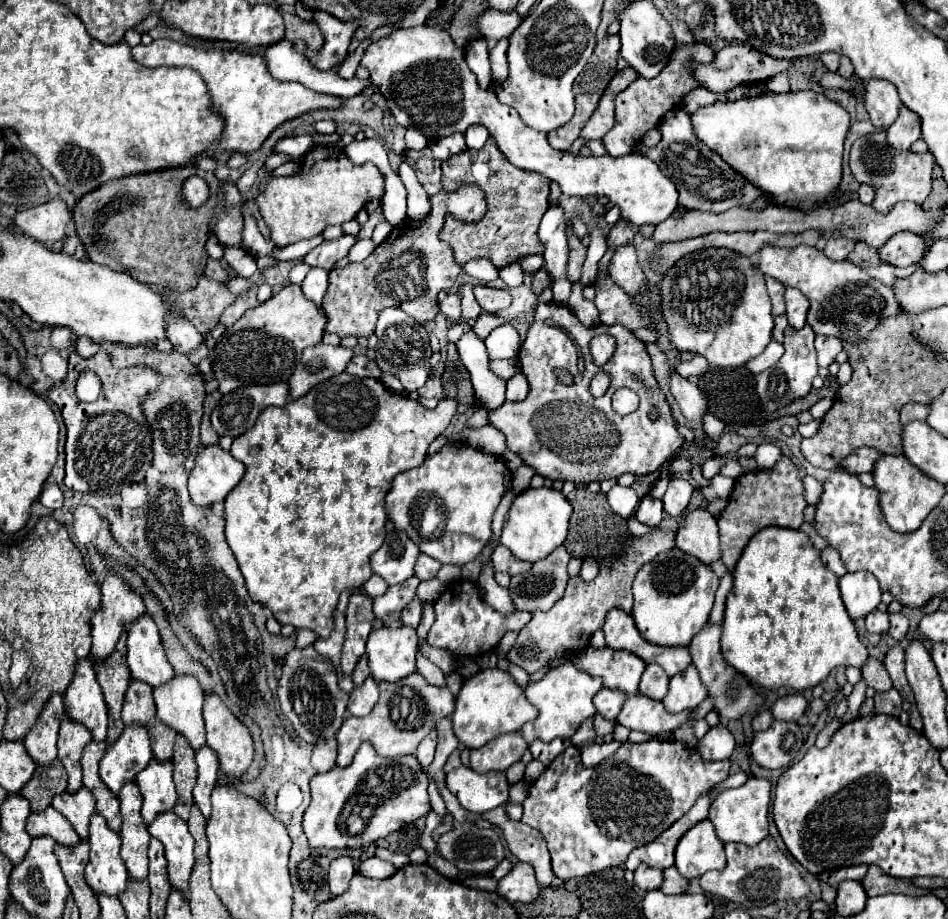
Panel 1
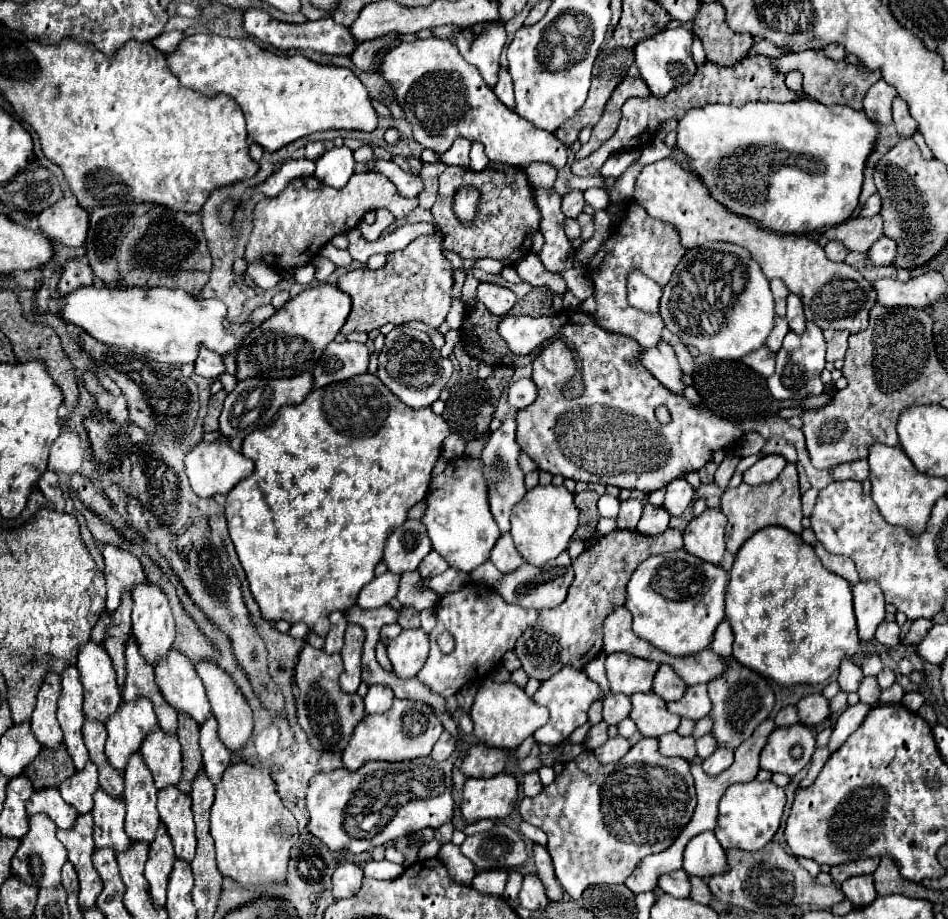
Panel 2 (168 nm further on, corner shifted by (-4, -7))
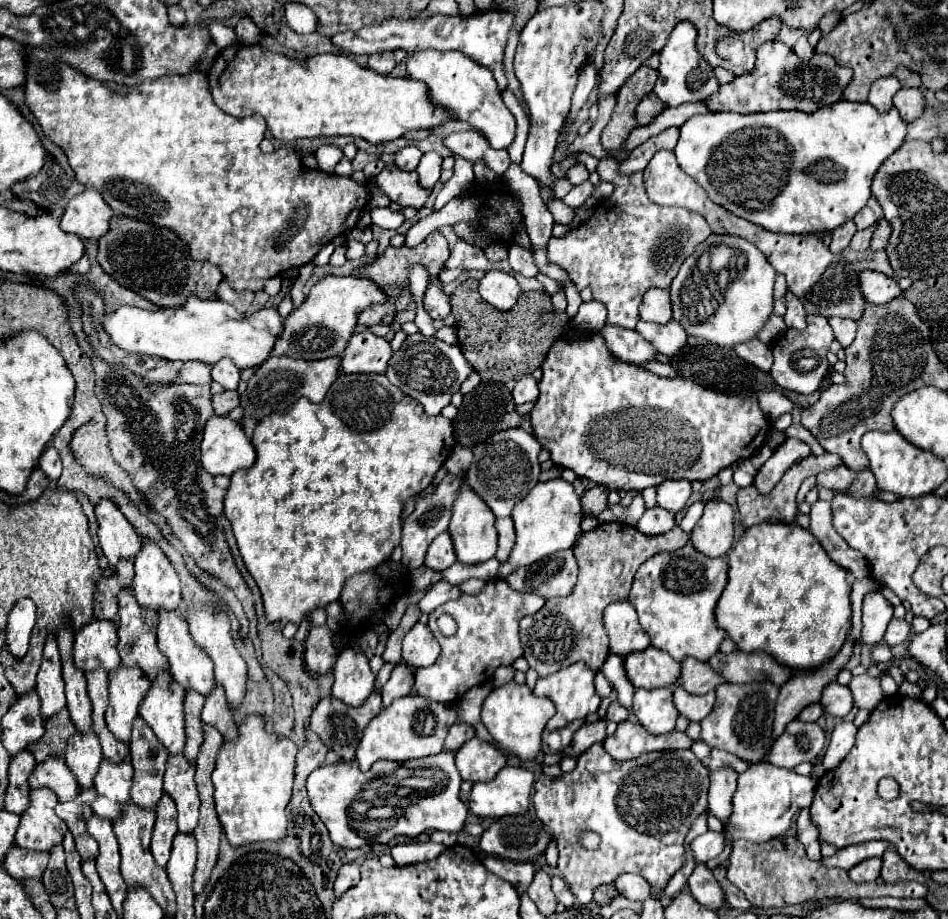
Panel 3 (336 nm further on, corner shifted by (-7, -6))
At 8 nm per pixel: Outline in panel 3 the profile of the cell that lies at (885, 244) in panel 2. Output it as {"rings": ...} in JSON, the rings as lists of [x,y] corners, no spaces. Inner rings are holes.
{"rings":[[[880,218],[880,220],[876,222],[876,230],[874,230],[874,234],[872,234],[870,248],[872,248],[872,250],[884,250],[886,244],[888,244],[888,238],[890,238],[890,224],[888,224],[884,218]]]}

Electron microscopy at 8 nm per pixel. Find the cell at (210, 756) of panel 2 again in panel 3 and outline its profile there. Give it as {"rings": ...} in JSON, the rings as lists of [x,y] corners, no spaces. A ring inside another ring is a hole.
{"rings":[[[214,684],[212,694],[204,698],[202,720],[216,726],[222,732],[224,740],[234,740],[238,736],[238,728],[232,718],[232,710],[230,704],[226,702],[226,692],[222,690],[222,686]]]}

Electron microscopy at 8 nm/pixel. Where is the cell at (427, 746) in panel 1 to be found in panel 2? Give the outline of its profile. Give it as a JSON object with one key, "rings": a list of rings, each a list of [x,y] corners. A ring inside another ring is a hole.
{"rings":[[[447,731],[441,733],[441,737],[437,739],[433,751],[431,751],[431,757],[435,761],[445,761],[451,757],[451,753],[455,751],[455,739],[451,739],[451,735]]]}

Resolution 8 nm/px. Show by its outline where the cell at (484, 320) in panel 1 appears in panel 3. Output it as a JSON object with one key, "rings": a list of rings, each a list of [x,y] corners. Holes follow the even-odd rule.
{"rings":[[[550,198],[548,200],[548,210],[552,212],[554,216],[554,222],[558,224],[570,224],[572,218],[574,218],[574,210],[570,206],[566,206],[562,200],[558,198]]]}

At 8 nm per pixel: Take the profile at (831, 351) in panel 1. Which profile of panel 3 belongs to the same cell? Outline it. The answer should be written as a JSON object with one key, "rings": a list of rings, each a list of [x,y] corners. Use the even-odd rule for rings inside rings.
{"rings":[[[830,318],[830,326],[834,330],[836,340],[842,346],[850,346],[854,336],[856,336],[856,322],[848,320],[848,318]]]}

